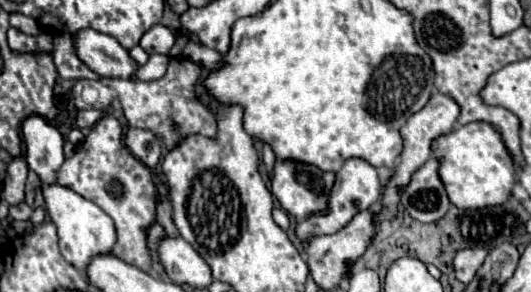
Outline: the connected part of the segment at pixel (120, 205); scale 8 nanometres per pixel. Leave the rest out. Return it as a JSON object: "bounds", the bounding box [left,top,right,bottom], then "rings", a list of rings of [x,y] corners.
{"bounds":[57,116,157,272],"rings":[[[113,116],[101,118],[89,130],[85,140],[77,144],[75,154],[63,162],[57,174],[57,182],[89,198],[105,214],[109,214],[117,230],[117,242],[113,246],[113,254],[123,262],[133,264],[147,272],[151,266],[151,258],[145,246],[145,232],[155,218],[157,188],[153,184],[153,176],[147,170],[147,166],[143,166],[125,150],[121,138],[123,138],[123,126],[119,124],[119,120]]]}

